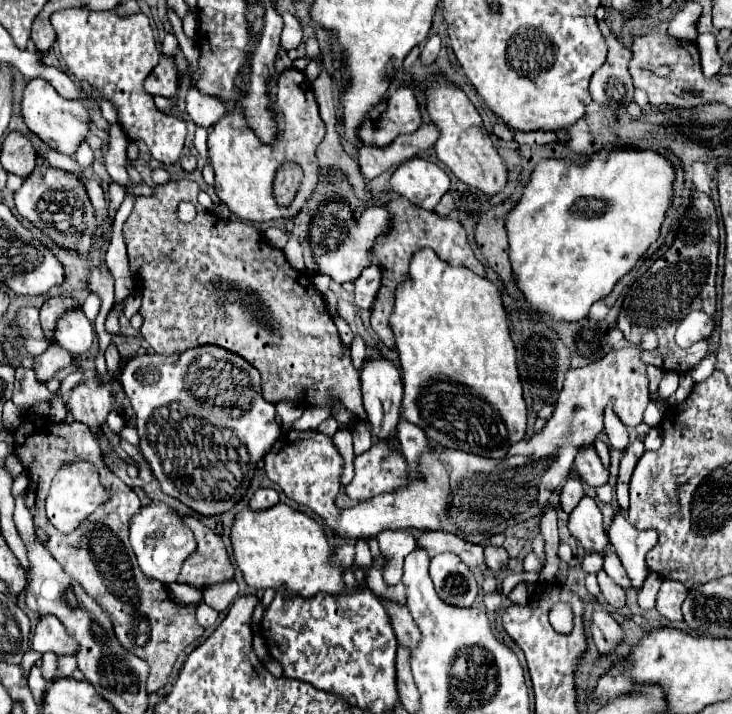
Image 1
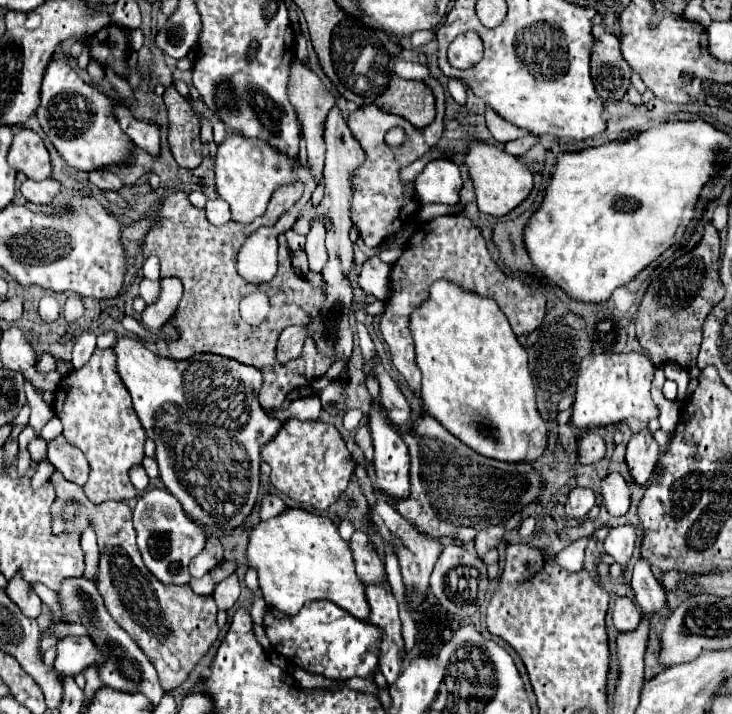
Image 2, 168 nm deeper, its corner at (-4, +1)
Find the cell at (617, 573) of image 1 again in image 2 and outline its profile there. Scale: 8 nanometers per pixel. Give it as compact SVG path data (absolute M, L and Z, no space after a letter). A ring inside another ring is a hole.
M624 524L624 526L618 526L618 528L612 528L610 534L606 536L604 540L604 550L606 554L610 554L618 564L626 564L626 560L632 558L632 550L634 550L634 540L636 540L636 534L634 534L634 526L630 524Z

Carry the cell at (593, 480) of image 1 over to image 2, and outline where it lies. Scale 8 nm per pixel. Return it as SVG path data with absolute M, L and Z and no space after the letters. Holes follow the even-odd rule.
M610 472L600 478L600 494L604 498L604 506L612 516L622 516L630 506L630 490L624 478L618 472Z

